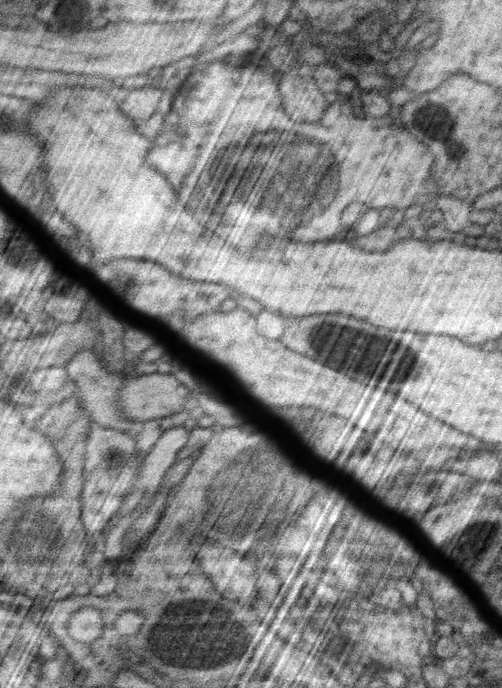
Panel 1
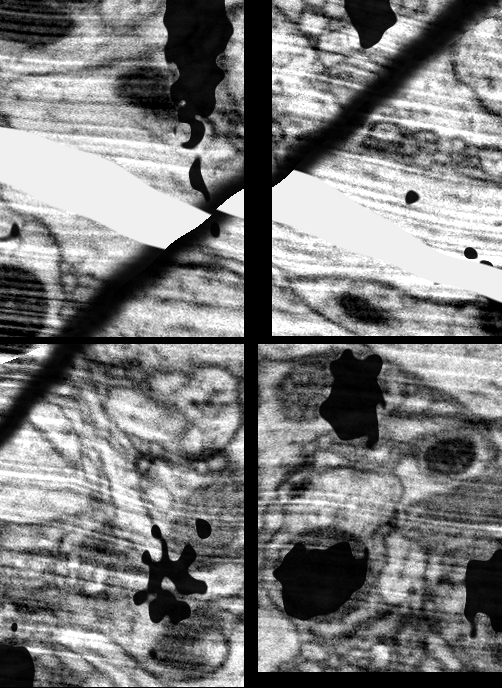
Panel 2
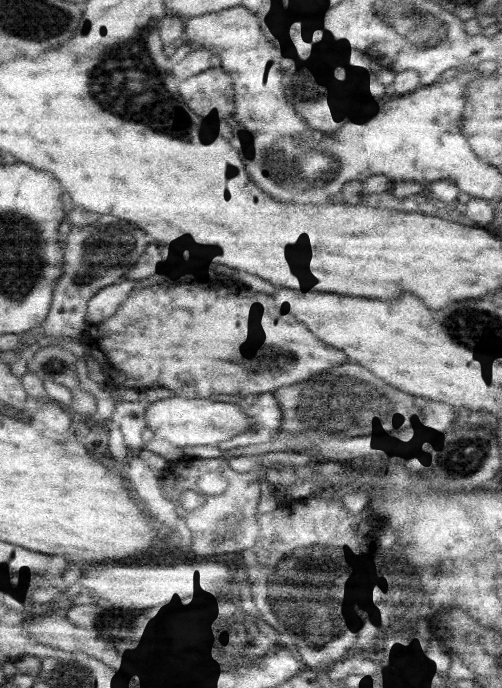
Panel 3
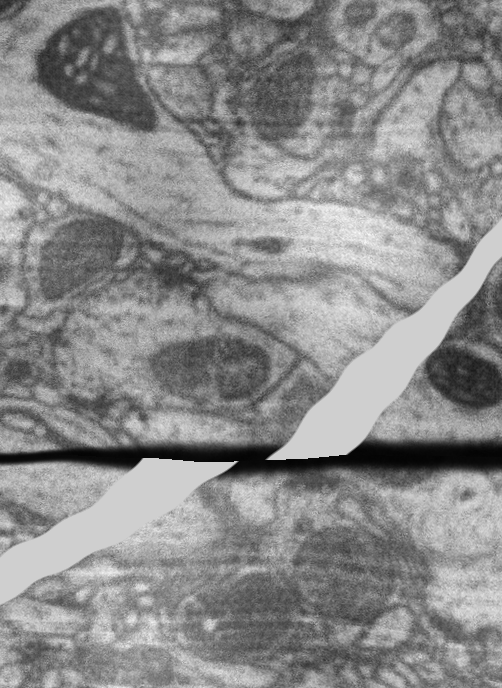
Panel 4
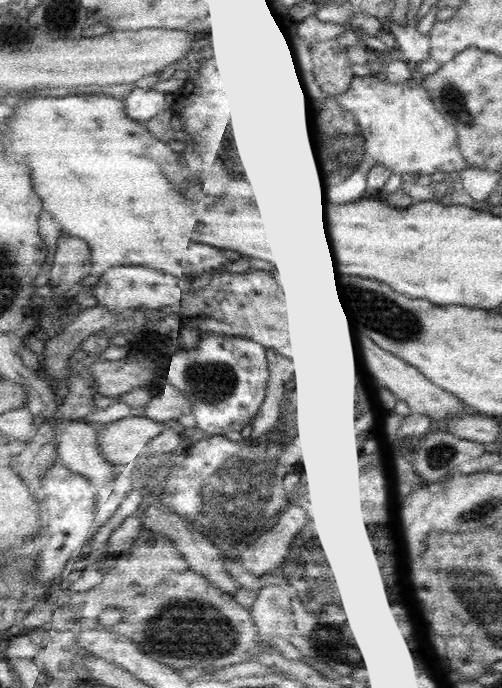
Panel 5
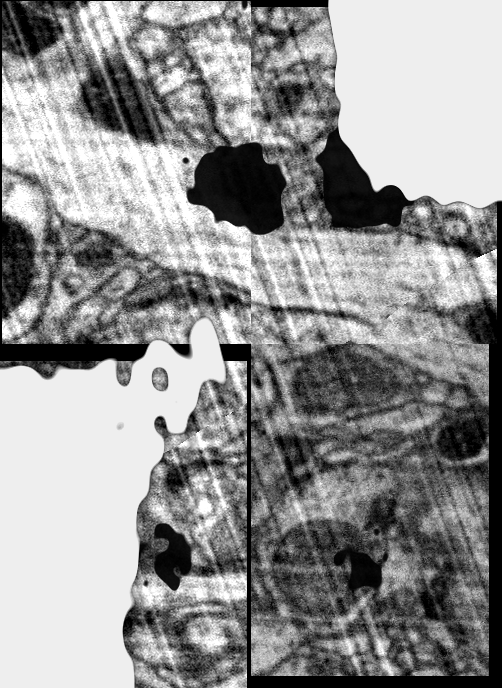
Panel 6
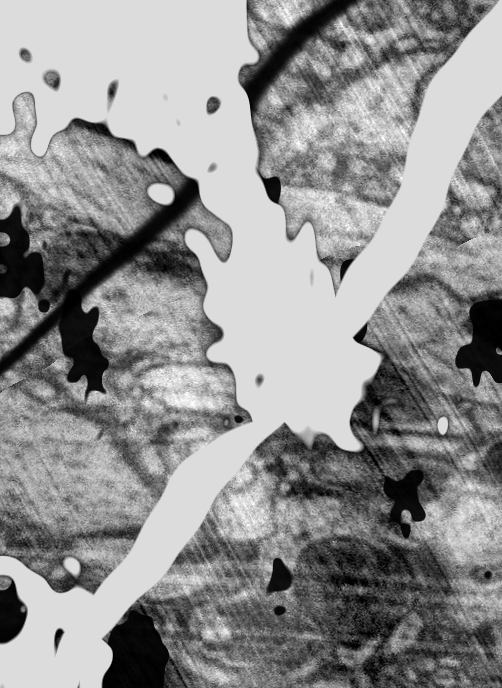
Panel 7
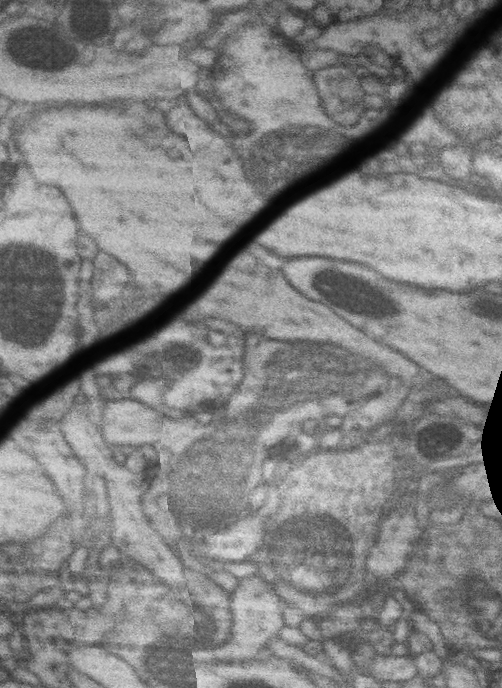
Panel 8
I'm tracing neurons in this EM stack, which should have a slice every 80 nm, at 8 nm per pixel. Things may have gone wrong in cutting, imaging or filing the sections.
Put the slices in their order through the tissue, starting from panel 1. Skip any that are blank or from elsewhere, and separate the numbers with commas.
1, 5, 8, 2, 6, 3, 7, 4

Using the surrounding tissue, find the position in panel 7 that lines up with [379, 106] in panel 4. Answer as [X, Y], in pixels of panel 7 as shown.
[351, 85]

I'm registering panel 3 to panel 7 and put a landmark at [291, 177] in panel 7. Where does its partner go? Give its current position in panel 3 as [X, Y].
[345, 196]

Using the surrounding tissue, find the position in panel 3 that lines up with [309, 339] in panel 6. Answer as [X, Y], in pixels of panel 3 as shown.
[332, 322]

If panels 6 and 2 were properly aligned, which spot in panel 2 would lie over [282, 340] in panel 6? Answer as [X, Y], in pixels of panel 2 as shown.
[308, 307]

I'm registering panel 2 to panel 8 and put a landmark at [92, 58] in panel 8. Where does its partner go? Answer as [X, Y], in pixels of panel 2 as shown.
[82, 27]

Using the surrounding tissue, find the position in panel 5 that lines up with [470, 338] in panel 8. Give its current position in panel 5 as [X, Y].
[478, 352]

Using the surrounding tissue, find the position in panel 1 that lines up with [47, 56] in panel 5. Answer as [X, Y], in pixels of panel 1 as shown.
[55, 44]

